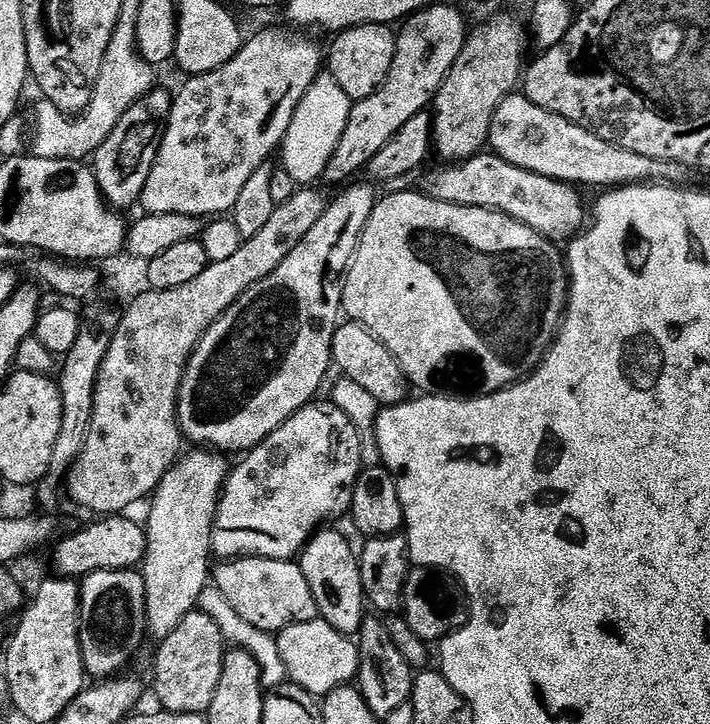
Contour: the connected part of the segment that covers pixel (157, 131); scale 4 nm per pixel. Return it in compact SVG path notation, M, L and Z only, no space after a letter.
M156 86L147 96L141 97L129 106L129 109L122 114L121 120L114 126L113 132L109 134L94 155L94 171L96 181L100 187L100 193L104 199L108 201L111 207L117 210L125 210L131 204L135 205L139 201L140 196L144 192L146 186L146 178L150 174L150 170L156 161L156 150L158 147L158 137L162 132L162 125L168 119L168 111L172 108L173 93L167 92L161 86Z

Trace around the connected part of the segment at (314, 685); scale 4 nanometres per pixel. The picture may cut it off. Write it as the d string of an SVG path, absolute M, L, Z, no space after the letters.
M322 618L286 626L276 636L276 645L280 655L279 663L282 668L284 664L285 670L288 671L287 679L297 684L302 690L309 692L313 698L323 698L338 688L351 685L356 680L356 671L360 669L359 643L349 633L334 630L334 626L330 626L330 622Z

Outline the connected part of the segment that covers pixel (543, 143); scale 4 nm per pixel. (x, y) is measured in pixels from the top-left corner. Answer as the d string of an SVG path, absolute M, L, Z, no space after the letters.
M513 94L505 96L500 105L494 110L494 118L492 119L492 125L490 126L490 134L488 135L488 144L491 151L495 155L500 156L506 162L510 162L514 166L518 166L522 170L530 170L534 174L542 174L546 178L554 178L560 180L563 184L570 184L573 186L581 186L585 184L588 188L596 188L595 190L607 190L613 186L623 186L633 182L667 182L677 186L684 186L689 183L688 180L691 176L694 176L693 169L689 168L687 164L682 162L674 162L673 160L659 160L658 158L646 158L642 154L634 154L634 150L622 150L622 146L614 146L610 142L606 142L602 138L598 138L598 134L590 134L590 130L582 130L582 126L578 126L574 122L570 122L566 118L562 118L558 114L554 114L550 110L542 110L542 106L534 106L534 102L530 102L523 94Z

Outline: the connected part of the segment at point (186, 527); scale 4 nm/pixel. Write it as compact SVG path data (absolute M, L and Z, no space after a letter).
M202 448L194 453L184 455L165 472L156 488L150 503L148 520L144 522L147 534L146 554L142 561L142 575L146 586L146 632L153 641L165 640L182 622L187 612L196 608L196 602L204 587L210 582L210 564L208 556L212 552L212 523L216 517L220 493L227 480L230 464L223 455Z

